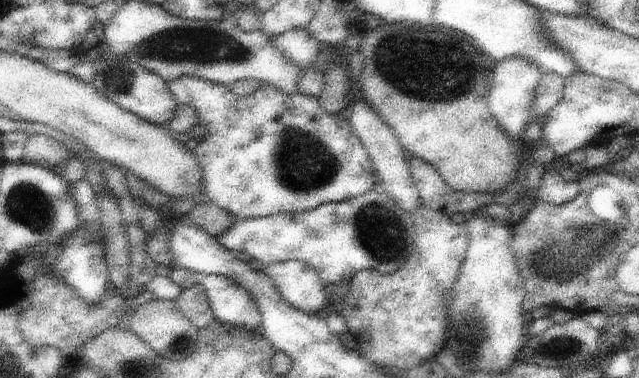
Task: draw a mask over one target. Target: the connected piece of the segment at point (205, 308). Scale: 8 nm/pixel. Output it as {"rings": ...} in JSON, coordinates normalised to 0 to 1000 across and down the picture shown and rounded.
{"rings":[[[313,749],[286,767],[274,807],[311,876],[336,844],[324,778]]]}

